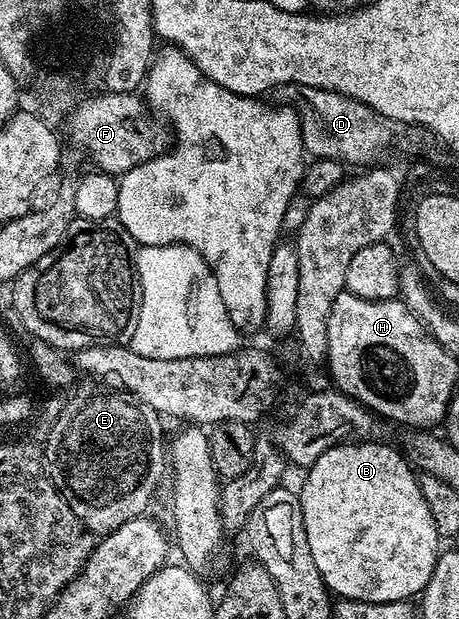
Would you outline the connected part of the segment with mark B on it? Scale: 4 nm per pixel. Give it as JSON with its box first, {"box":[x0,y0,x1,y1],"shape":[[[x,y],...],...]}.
{"box":[299,439,443,603],"shape":[[[377,439],[336,445],[308,466],[309,474],[299,488],[307,543],[311,543],[315,567],[330,594],[346,601],[391,603],[416,598],[425,592],[442,552],[443,538],[437,533],[435,519],[431,519],[431,507],[427,507],[423,497],[418,474],[406,454],[397,449],[380,445]]]}

